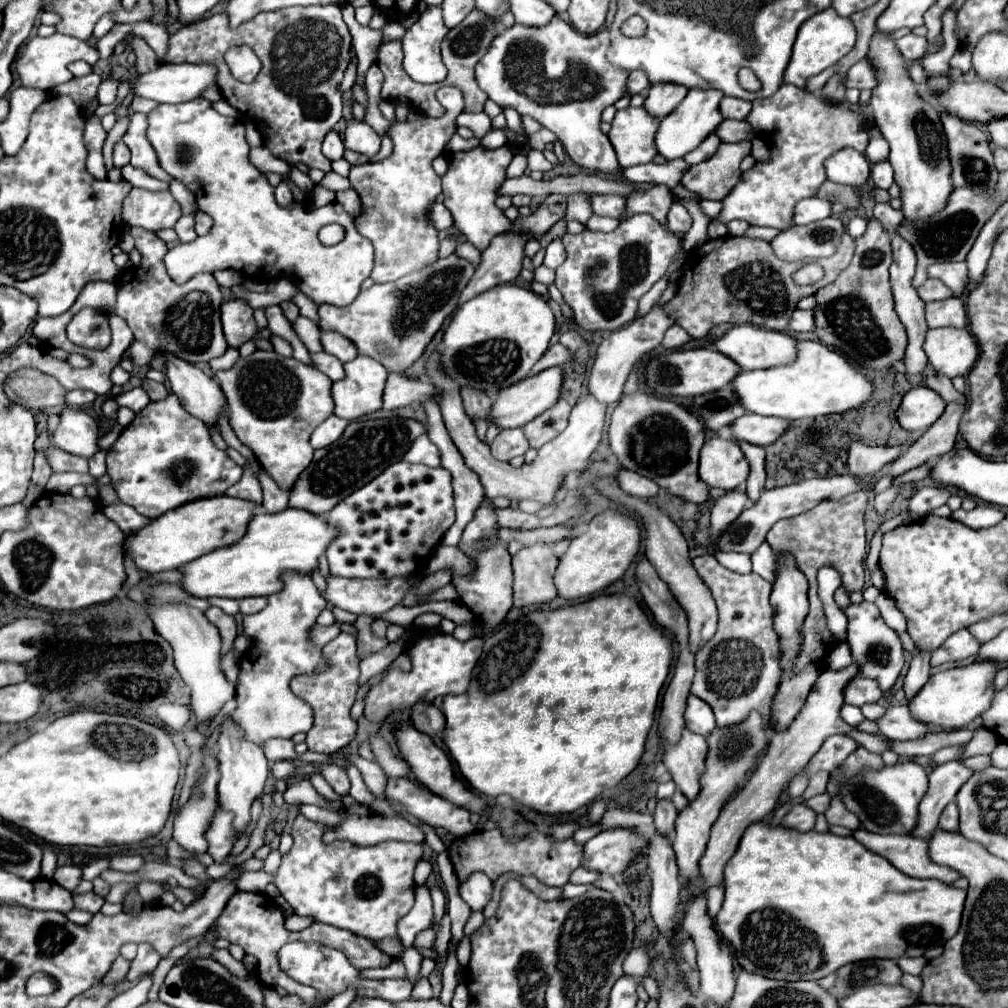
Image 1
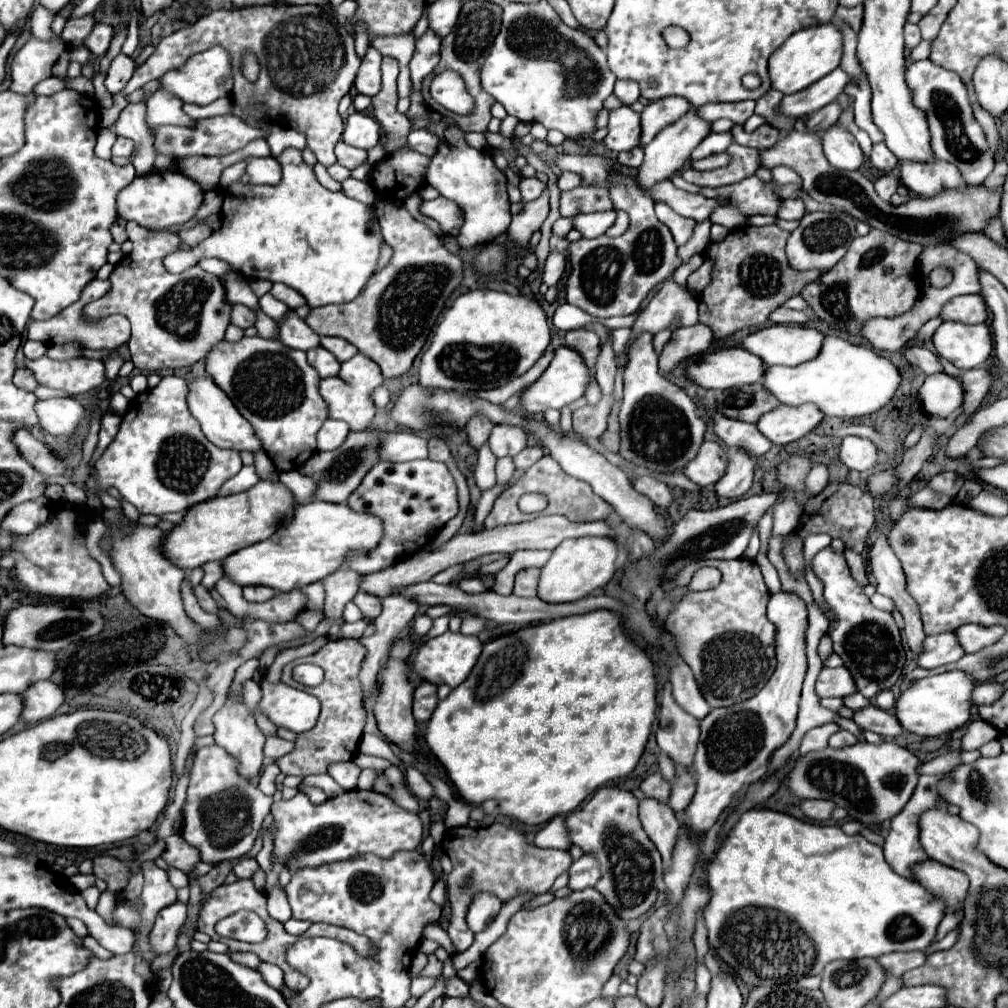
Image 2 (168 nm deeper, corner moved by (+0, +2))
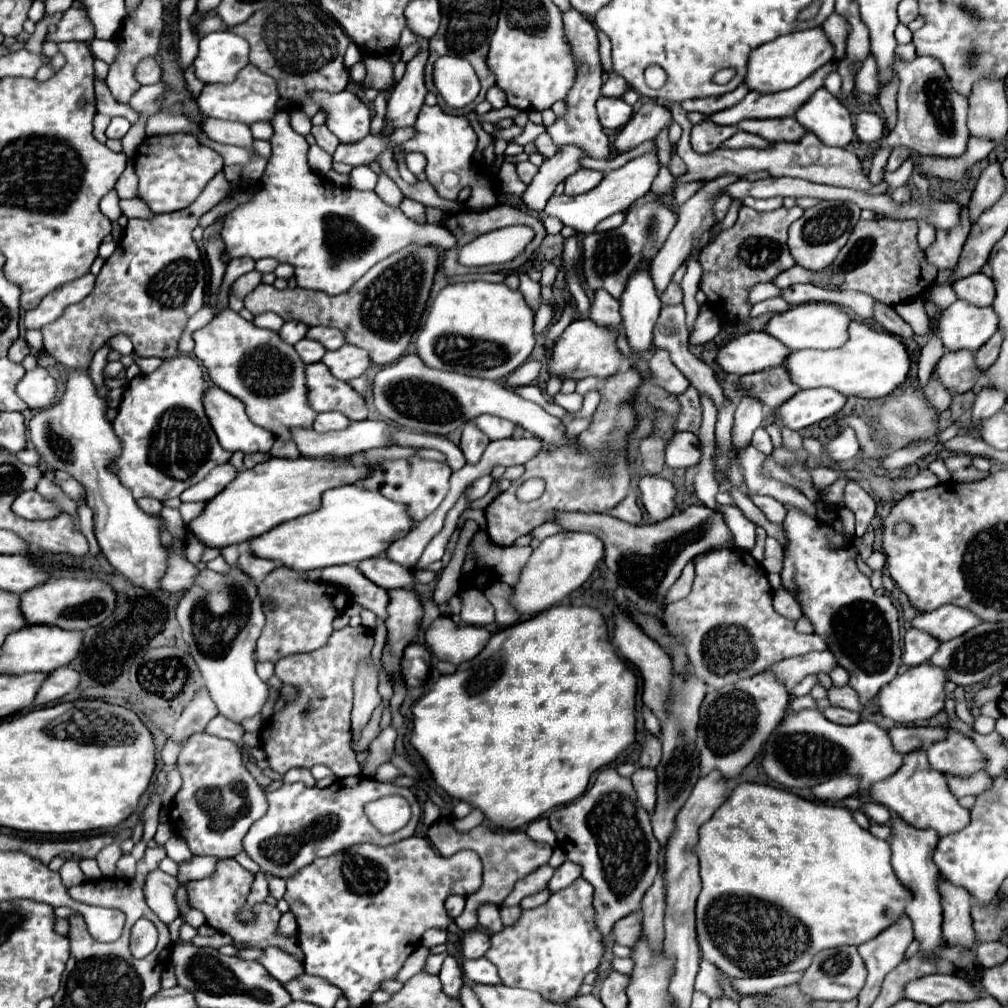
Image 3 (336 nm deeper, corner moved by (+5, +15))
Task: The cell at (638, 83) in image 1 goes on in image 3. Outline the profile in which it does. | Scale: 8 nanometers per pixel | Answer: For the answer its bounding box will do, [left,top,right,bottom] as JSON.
[601,75,627,97]

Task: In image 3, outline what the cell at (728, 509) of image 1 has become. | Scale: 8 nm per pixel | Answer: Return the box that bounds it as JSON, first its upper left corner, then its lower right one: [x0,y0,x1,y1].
[733,397,765,451]

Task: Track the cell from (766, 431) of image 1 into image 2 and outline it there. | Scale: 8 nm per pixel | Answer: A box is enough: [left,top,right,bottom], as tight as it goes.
[756,404,824,446]

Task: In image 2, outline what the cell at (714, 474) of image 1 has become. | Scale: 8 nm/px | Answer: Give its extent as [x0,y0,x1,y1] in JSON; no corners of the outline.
[684,442,728,488]

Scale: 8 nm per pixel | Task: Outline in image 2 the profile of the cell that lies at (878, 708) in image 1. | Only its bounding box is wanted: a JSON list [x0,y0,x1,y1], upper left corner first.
[844,692,870,712]

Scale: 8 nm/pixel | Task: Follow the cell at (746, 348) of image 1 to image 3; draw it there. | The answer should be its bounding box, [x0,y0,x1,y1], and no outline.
[765,303,851,349]

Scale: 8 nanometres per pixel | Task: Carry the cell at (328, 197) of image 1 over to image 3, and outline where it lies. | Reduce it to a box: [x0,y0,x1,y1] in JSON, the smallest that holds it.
[307,145,331,175]

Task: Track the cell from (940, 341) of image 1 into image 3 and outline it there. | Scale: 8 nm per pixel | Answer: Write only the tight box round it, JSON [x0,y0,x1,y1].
[937,299,999,351]

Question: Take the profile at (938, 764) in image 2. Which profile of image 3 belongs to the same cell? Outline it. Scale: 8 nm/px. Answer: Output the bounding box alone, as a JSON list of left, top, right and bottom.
[889,727,945,755]

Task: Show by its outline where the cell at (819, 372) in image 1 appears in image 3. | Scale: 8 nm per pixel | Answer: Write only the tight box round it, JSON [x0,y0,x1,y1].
[787,321,911,397]

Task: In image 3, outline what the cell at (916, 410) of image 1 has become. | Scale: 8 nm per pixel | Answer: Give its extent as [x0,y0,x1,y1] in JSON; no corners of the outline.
[935,349,983,393]

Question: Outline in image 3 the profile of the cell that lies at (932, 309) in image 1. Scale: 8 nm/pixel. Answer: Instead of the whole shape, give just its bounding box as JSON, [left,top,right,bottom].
[953,273,995,307]

